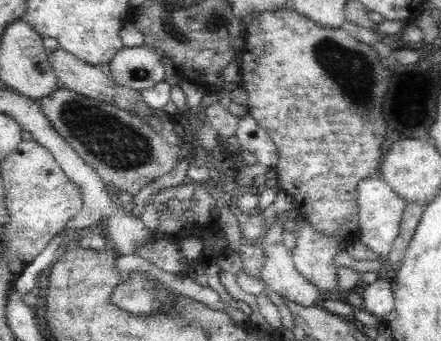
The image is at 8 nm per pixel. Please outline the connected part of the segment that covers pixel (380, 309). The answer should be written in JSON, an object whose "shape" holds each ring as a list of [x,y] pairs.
{"shape":[[[380,277],[372,285],[367,285],[362,295],[362,309],[376,318],[383,319],[393,313],[395,307],[394,285],[383,277]]]}

